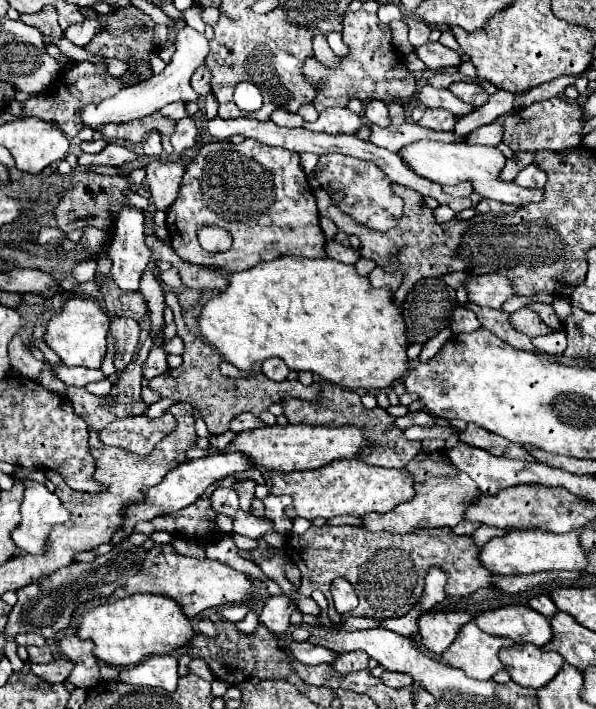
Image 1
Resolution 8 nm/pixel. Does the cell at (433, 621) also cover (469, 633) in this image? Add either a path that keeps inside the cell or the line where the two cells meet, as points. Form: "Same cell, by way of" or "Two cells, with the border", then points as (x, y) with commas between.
Two cells, with the border (419, 632), (421, 643), (429, 651), (435, 653), (435, 655), (442, 655), (453, 644), (460, 629), (473, 619)

